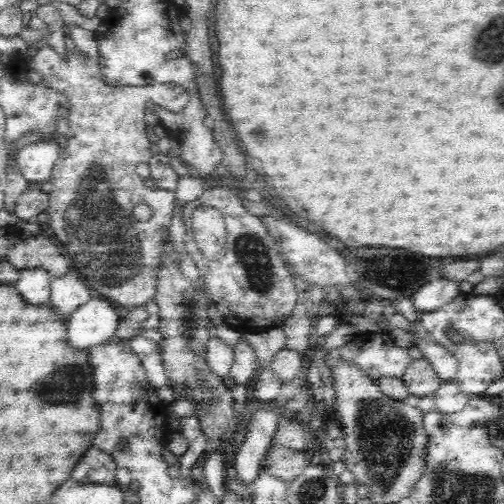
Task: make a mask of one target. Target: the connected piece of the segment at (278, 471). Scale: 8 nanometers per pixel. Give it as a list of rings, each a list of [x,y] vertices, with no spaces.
[[[274,448],[272,452],[264,451],[268,457],[268,471],[274,478],[285,483],[294,480],[308,465],[314,461],[306,454],[296,453],[288,448]]]

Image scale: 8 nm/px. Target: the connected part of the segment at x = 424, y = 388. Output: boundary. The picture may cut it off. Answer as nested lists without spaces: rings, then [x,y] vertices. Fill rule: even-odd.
[[[424,357],[411,361],[405,370],[404,380],[408,394],[414,397],[434,395],[437,388],[444,382],[434,372],[432,365]]]

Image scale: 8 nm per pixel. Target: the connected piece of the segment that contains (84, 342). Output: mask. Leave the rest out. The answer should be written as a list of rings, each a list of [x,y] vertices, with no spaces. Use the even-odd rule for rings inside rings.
[[[91,298],[67,318],[68,342],[77,350],[90,350],[109,343],[122,316],[112,303],[102,298]]]

